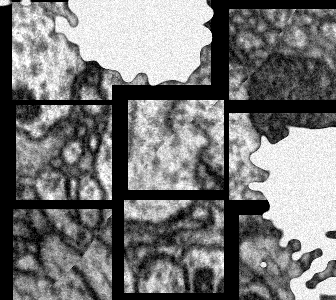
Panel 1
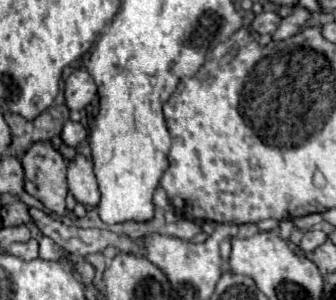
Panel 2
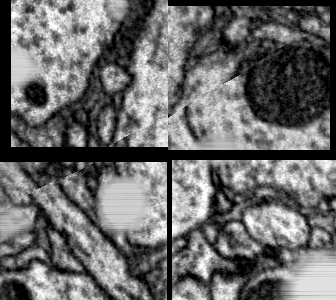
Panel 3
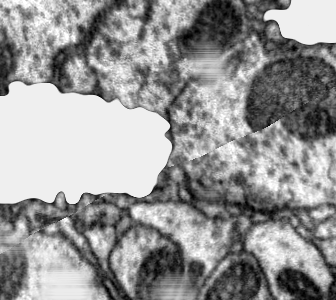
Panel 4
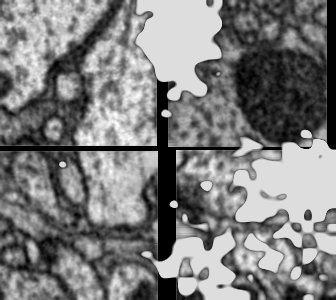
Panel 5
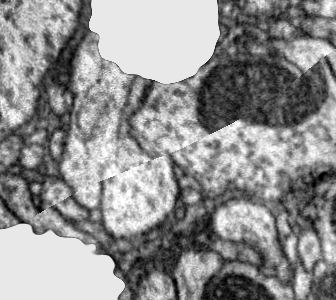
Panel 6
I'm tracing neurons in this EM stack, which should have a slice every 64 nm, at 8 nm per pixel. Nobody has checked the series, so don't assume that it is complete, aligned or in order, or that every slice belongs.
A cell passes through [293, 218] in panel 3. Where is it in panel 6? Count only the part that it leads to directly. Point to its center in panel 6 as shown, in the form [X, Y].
[240, 221]

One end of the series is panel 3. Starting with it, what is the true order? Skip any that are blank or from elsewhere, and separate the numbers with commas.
3, 6, 1, 5, 2, 4

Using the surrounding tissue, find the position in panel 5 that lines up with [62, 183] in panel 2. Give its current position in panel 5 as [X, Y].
[51, 180]

